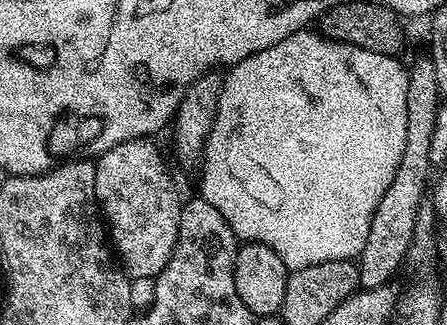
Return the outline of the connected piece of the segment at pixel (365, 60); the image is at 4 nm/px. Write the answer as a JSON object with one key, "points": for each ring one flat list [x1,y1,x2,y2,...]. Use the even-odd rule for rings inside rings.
{"points":[[303,28,290,34,284,40,272,44,272,48,264,48,244,60,229,67,222,80,222,91,218,101,218,115,214,121,214,129,206,138,206,148,200,159,202,165,202,190,200,197,208,200,220,216,232,228,234,237,239,240,262,242,265,246,274,242,274,190,278,190,278,202,282,202,282,190,286,190,286,202,294,202,298,198,298,222,294,222,294,214,286,214,290,222,286,222,286,230,282,230,282,218,278,218,278,234,286,234,286,238,278,238,278,255,280,260,291,270,304,268,306,265,322,264,324,261,357,259,364,248,364,240,368,240,368,232,372,224,372,216,376,212,376,204,388,192,388,184,392,184,392,176,402,159,404,144,408,136,408,70,401,66,397,57,380,55,366,48,356,47,350,43,336,42,331,38]]}

